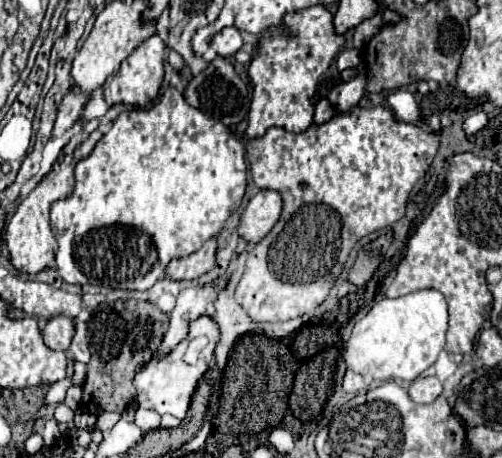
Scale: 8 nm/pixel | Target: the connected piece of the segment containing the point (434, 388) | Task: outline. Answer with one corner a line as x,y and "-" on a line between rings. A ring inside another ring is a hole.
416,377
408,385
408,395
414,403
432,403
442,393
442,383
438,377

